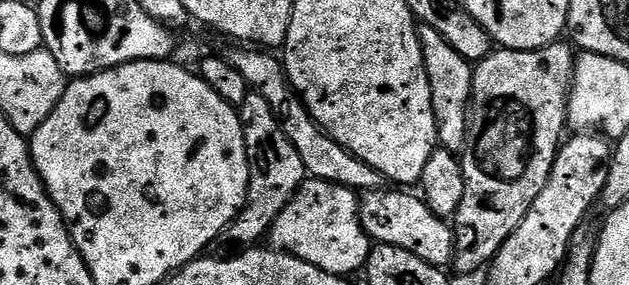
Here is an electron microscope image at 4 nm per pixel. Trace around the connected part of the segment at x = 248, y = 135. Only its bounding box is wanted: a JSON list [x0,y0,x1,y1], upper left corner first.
[215,92,307,252]

